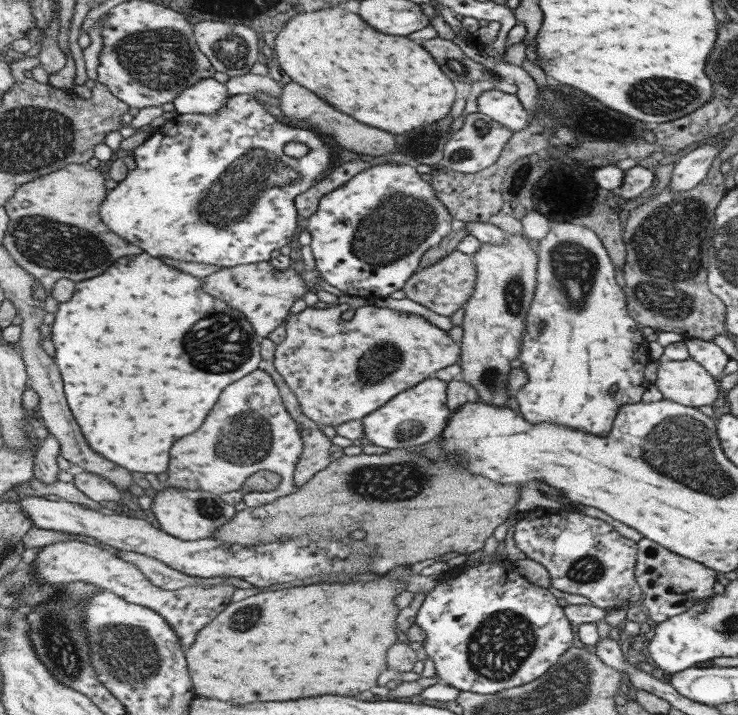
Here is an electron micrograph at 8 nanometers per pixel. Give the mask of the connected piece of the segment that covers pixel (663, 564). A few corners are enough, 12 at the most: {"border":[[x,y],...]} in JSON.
{"border":[[645,537],[633,576],[651,624],[710,599],[714,570]]}

